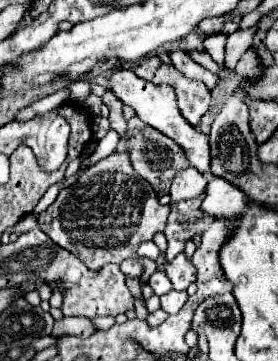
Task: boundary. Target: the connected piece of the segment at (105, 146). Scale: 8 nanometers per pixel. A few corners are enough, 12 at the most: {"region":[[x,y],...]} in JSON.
{"region":[[111,129],[85,162],[84,169],[116,151],[118,133]]}

